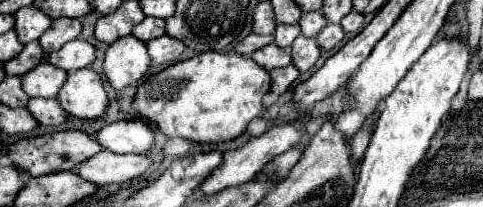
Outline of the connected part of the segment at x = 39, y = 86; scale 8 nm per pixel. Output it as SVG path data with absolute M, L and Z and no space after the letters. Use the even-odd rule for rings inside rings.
M41 62L37 70L21 76L21 88L29 98L55 98L57 90L67 80L67 72Z

